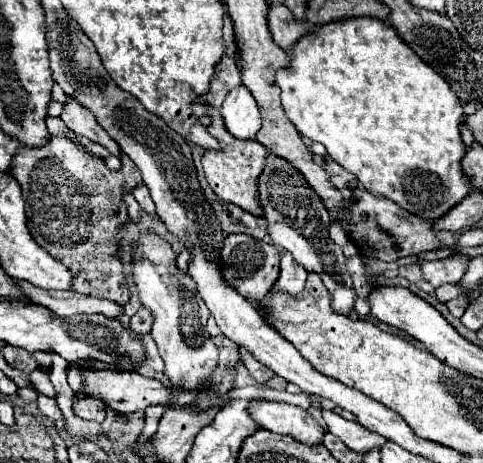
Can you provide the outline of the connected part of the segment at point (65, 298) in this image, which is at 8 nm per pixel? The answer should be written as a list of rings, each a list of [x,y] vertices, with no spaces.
[[[18,281],[18,289],[30,303],[44,305],[60,317],[70,317],[78,313],[86,313],[86,315],[100,313],[108,319],[118,319],[124,313],[124,307],[120,303],[98,299],[98,297],[76,293],[76,291],[44,291],[30,283],[24,285],[24,281]]]

